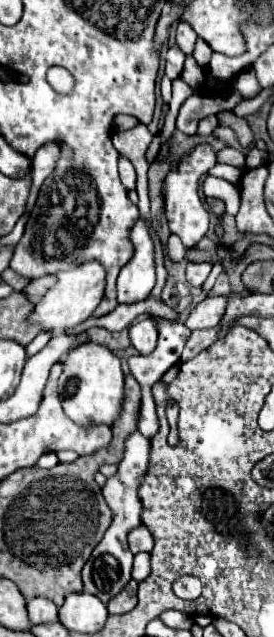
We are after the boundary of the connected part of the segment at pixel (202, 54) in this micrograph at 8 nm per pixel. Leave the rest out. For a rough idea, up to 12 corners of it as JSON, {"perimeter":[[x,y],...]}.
{"perimeter":[[198,38],[194,58],[202,68],[206,68],[212,48]]}

